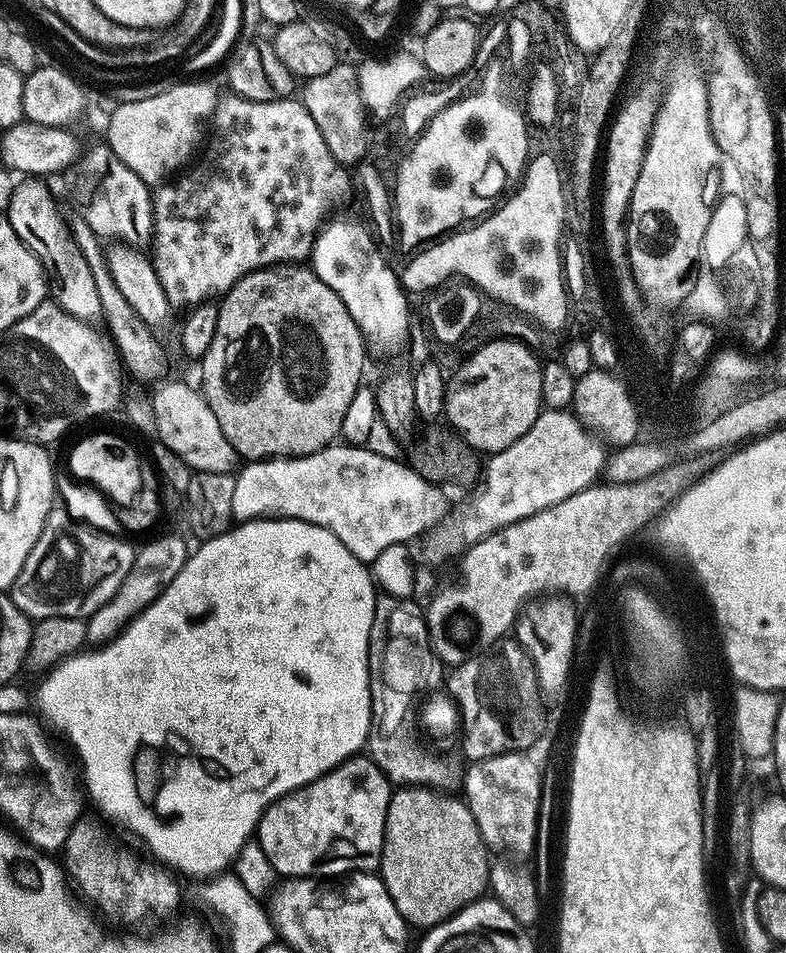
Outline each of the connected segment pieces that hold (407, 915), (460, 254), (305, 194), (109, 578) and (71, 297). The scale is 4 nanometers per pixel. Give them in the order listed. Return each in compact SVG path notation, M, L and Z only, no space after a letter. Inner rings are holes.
M400 786L393 791L390 806L386 810L386 830L384 831L384 845L382 846L378 875L383 880L394 906L398 906L398 914L402 914L405 924L413 929L427 930L444 920L448 920L455 912L462 911L466 905L473 904L476 900L481 899L489 887L490 861L488 862L488 859L490 859L490 853L488 847L484 845L482 834L478 830L478 822L474 822L474 814L463 799L457 798L455 800L452 794L445 794L443 791L433 790L427 786Z
M544 176L544 180L548 184L536 184L536 196L517 196L512 192L503 210L493 207L471 226L453 231L409 255L408 268L401 267L398 272L401 284L407 289L418 283L418 277L423 278L424 284L436 284L438 278L459 270L470 278L472 287L481 287L490 295L515 304L535 321L543 322L549 333L559 333L570 315L568 290L562 286L560 263L556 261L558 236L566 231L560 227L566 192L561 176Z
M235 94L221 95L213 108L210 123L206 128L206 143L199 153L200 161L193 163L185 176L177 175L173 182L164 182L152 192L152 237L150 239L150 259L156 265L156 273L161 278L173 276L176 280L184 283L184 296L191 302L208 302L221 294L229 292L240 279L246 274L258 271L259 268L271 268L273 264L291 264L293 262L304 262L312 255L313 243L322 227L329 219L328 212L332 212L348 196L354 180L348 177L349 169L339 164L331 156L319 133L314 119L302 105L299 99L276 100L277 98L266 98L262 102L254 102L250 98L242 98Z
M53 507L44 524L38 542L34 542L34 550L26 558L18 578L10 589L10 598L18 610L22 610L33 621L61 616L62 618L87 618L94 615L122 586L126 574L130 574L132 563L136 560L136 552L119 535L108 535L80 523L68 516L63 507Z
M43 179L21 180L15 185L6 207L10 226L14 226L14 234L18 234L24 245L40 259L40 265L50 277L50 296L55 304L74 318L95 321L95 316L97 319L101 315L98 286L94 286L94 274L90 274L90 266L79 244L72 238L69 221L64 221L64 216Z

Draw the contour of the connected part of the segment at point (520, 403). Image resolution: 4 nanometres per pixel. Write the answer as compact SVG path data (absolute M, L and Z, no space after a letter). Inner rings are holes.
M491 340L474 352L468 353L455 365L453 376L447 377L444 392L443 415L448 416L447 423L477 453L491 454L506 450L539 418L544 399L542 398L542 360L537 353L521 344L519 340Z

